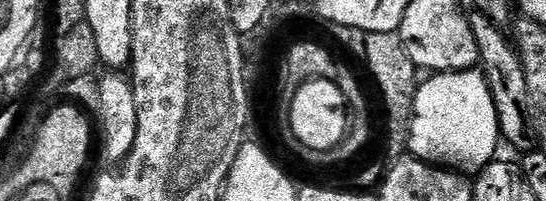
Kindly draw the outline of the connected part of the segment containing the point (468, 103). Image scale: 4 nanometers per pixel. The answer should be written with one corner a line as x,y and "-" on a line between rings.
479,70
465,72
440,72
426,77
428,80
415,90
415,105
411,111
411,122
407,130
406,147
416,160
442,166
448,170
482,170
496,159
495,147
501,144
499,123
487,85
487,78

